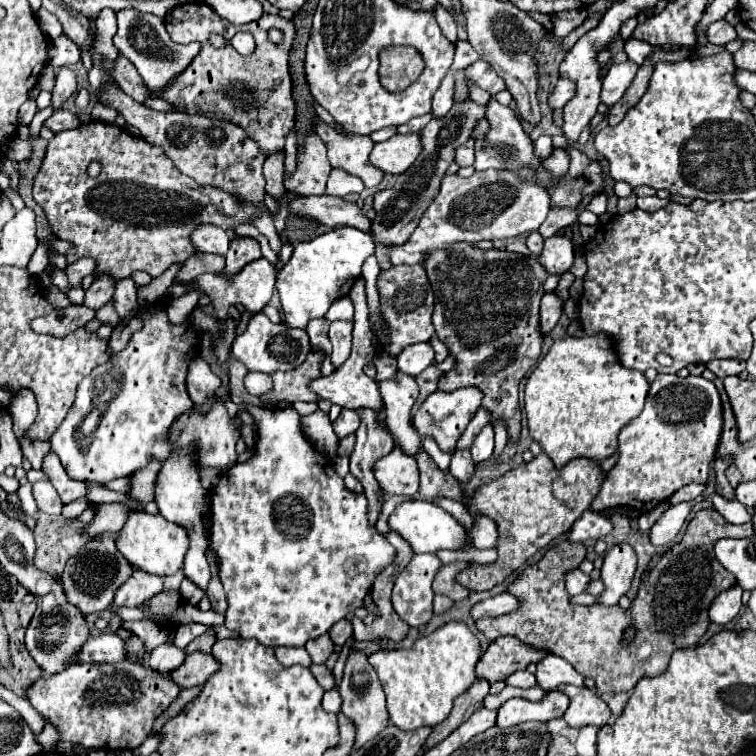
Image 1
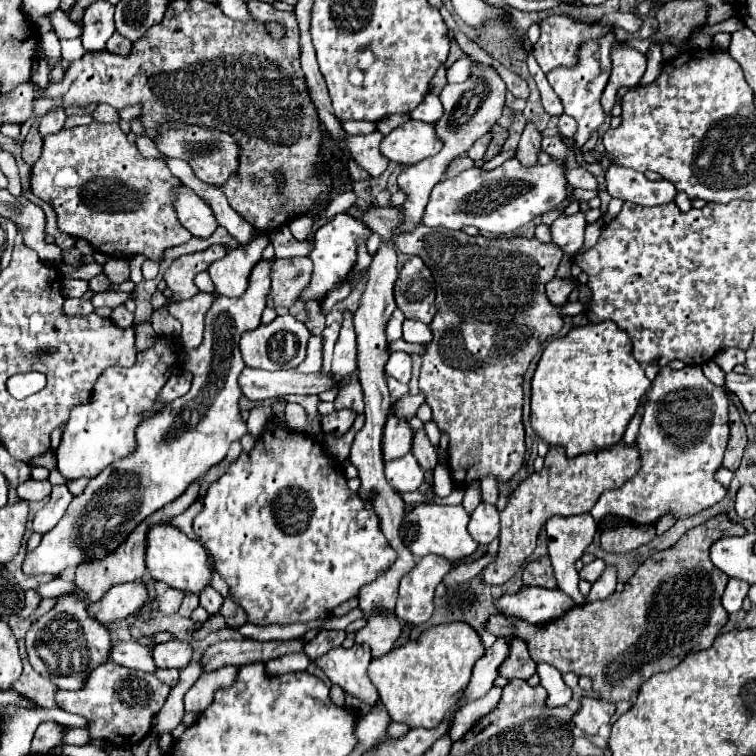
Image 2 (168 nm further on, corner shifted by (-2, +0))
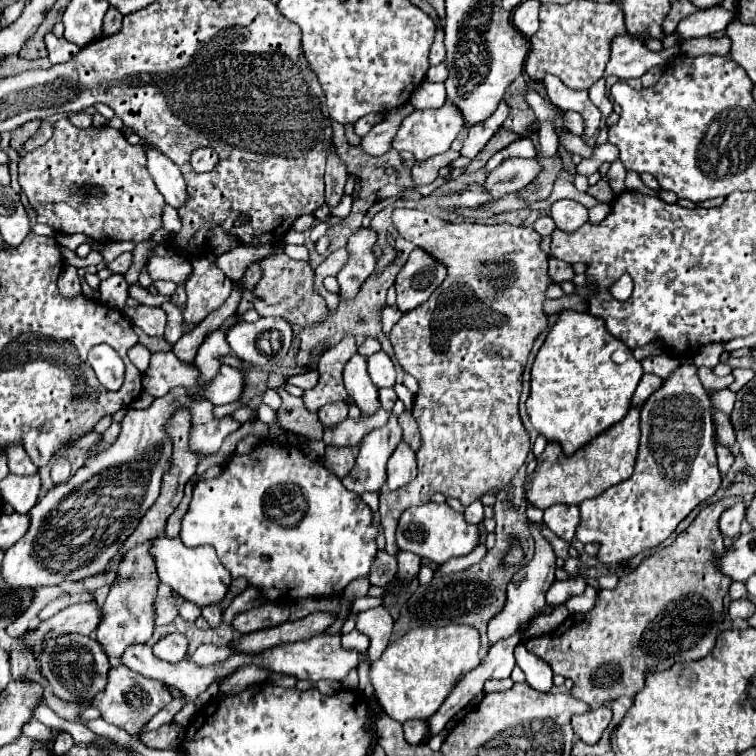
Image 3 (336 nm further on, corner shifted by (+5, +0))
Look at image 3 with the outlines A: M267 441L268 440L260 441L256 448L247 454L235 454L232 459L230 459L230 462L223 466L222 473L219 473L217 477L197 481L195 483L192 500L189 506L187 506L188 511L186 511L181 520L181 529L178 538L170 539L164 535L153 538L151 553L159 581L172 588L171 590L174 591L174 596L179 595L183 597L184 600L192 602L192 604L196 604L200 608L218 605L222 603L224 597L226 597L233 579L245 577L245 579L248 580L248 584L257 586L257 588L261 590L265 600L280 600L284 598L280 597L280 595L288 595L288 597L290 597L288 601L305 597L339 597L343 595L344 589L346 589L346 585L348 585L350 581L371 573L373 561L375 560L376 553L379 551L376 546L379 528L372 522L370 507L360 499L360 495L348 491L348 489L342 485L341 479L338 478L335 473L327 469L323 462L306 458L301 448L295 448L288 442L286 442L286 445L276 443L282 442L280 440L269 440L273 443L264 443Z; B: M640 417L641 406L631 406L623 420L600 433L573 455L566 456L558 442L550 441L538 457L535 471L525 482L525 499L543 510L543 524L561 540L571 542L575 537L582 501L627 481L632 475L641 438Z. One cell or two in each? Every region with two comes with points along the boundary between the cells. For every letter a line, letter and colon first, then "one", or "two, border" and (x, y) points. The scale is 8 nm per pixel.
A: two, border (178, 538), (186, 545), (209, 544), (215, 551), (219, 562), (233, 578)
B: two, border (578, 506), (576, 504), (556, 503), (542, 509)

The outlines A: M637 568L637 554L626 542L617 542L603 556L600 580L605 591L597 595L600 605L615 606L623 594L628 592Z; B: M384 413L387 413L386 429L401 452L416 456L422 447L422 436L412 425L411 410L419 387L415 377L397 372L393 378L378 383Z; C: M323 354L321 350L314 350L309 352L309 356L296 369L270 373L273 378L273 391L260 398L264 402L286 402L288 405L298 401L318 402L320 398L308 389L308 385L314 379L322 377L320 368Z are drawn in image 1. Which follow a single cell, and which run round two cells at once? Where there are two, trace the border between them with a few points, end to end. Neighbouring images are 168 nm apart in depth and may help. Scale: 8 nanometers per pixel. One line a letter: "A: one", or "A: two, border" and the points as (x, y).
A: one
B: one
C: one

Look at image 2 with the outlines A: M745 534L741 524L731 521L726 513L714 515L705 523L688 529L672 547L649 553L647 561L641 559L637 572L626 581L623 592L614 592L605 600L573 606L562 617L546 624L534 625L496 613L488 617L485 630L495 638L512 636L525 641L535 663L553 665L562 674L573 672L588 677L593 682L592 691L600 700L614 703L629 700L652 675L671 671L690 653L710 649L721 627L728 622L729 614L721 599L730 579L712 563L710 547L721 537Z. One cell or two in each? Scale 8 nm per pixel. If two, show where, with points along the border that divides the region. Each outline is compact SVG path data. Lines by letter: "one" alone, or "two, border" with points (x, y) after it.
A: one

